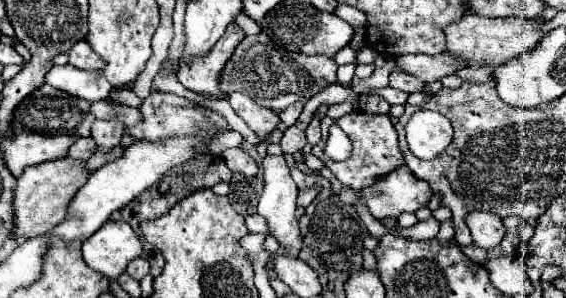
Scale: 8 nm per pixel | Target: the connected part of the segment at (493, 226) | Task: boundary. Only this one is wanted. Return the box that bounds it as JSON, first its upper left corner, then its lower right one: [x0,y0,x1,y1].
[466,212,506,250]

